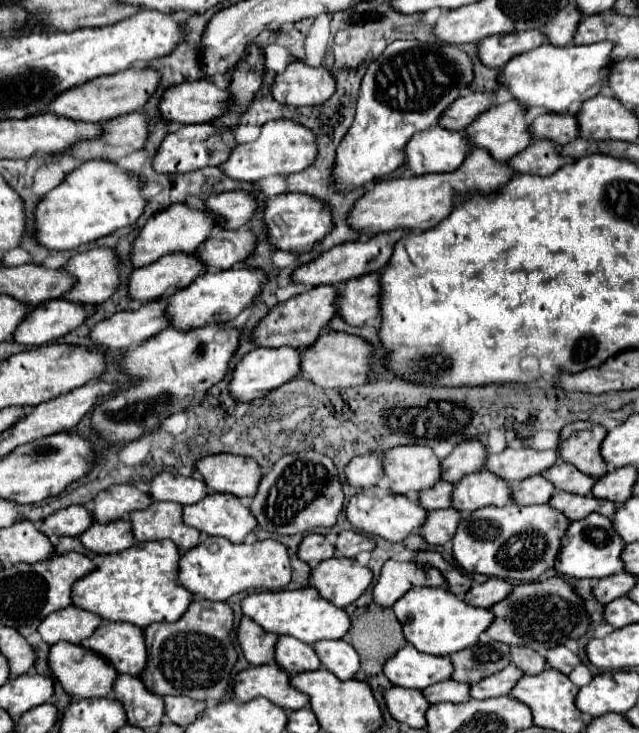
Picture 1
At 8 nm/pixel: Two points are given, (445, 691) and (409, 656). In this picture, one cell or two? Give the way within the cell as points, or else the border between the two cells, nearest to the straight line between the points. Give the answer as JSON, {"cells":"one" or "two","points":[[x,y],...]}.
{"cells":"two","points":[[422,691],[424,691],[424,688],[427,688],[432,684],[437,684],[443,682],[444,680],[451,679]]}

